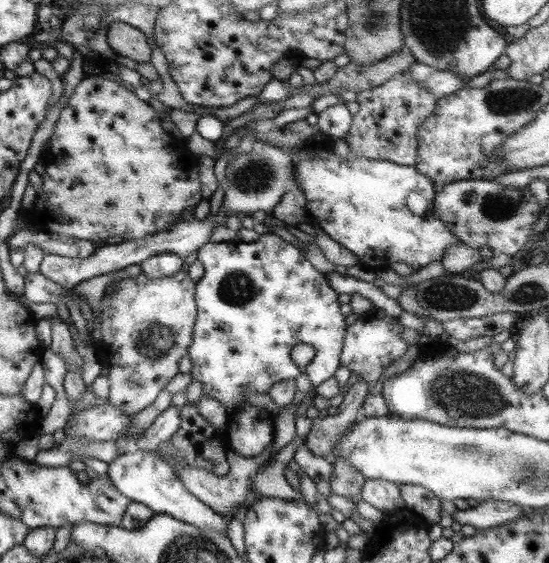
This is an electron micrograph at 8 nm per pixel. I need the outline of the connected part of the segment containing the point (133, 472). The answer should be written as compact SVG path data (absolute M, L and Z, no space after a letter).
M138 450L134 454L121 454L110 461L108 477L118 492L131 501L140 502L151 508L154 513L169 514L183 523L188 523L206 531L220 531L227 535L228 521L216 511L206 506L196 496L190 494L177 478L168 463L162 461L156 452Z

